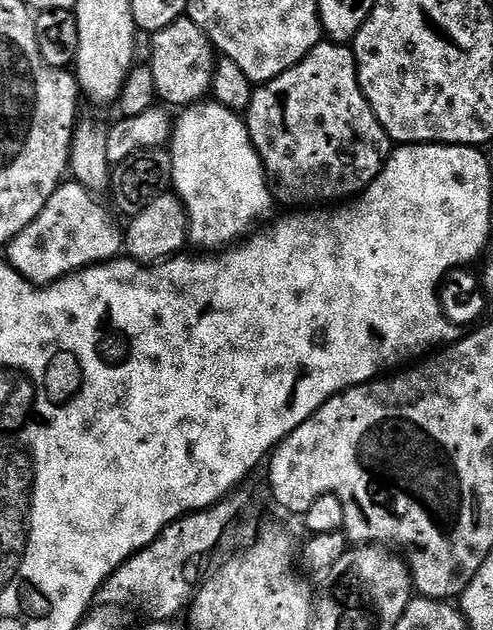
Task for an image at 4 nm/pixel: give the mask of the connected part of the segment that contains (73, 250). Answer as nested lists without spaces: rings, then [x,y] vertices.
[[[67,181],[56,191],[49,209],[43,209],[36,221],[18,235],[17,246],[18,273],[46,288],[80,270],[115,261],[124,250],[124,230],[118,227],[109,208],[88,187]]]

